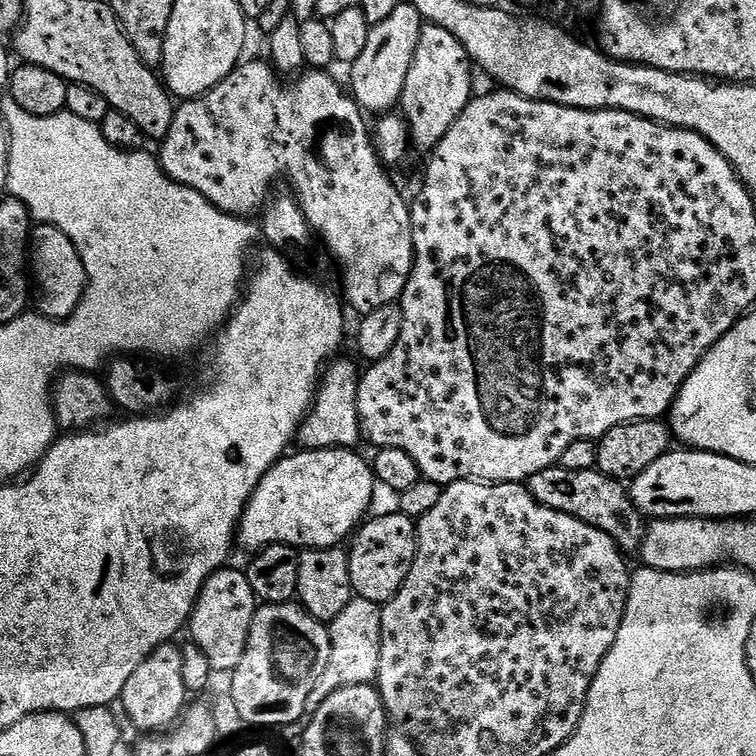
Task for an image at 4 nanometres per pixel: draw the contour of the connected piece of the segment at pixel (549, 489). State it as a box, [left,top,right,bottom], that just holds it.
[526,466,646,554]

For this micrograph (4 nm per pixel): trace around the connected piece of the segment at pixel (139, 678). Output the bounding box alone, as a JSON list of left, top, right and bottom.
[122,642,190,733]

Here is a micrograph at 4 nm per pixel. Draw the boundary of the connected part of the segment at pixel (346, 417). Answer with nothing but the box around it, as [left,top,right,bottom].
[298,358,361,449]

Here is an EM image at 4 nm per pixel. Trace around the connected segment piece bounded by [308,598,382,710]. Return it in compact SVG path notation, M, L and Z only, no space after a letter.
M353 598L350 606L334 618L329 627L330 634L330 662L322 678L314 686L310 693L309 709L316 709L330 698L338 690L346 686L358 686L359 684L372 684L378 674L378 662L382 658L382 614L381 605Z

